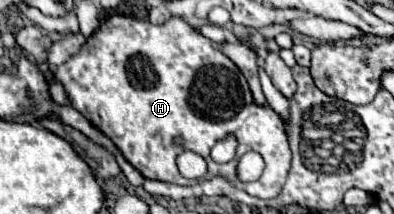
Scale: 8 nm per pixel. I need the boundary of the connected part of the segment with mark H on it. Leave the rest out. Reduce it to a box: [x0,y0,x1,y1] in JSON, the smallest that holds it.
[53,16,291,198]

